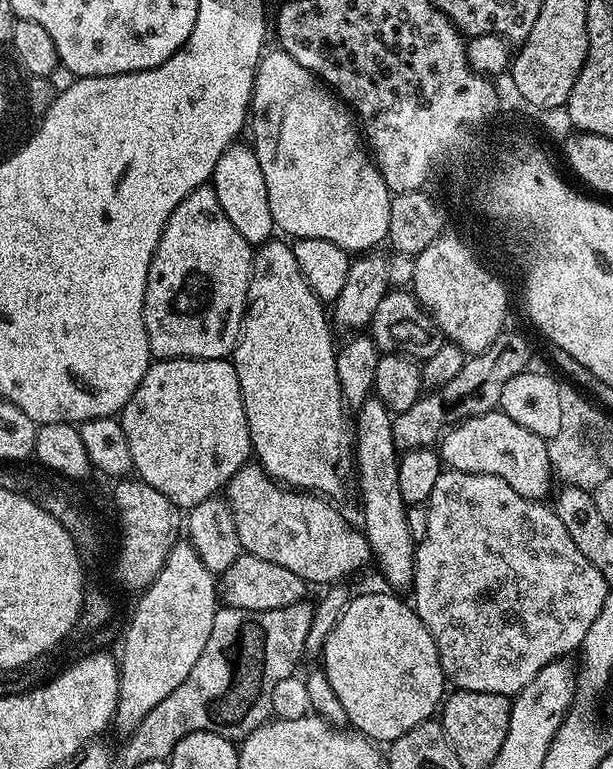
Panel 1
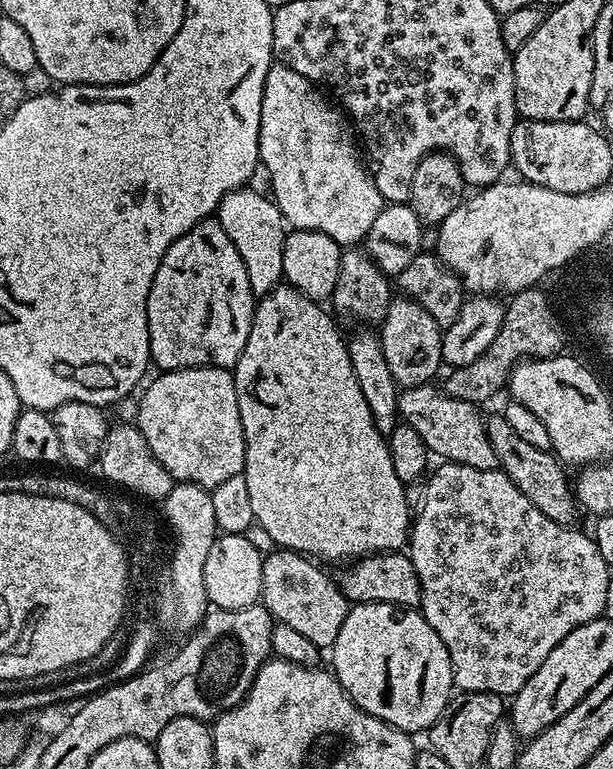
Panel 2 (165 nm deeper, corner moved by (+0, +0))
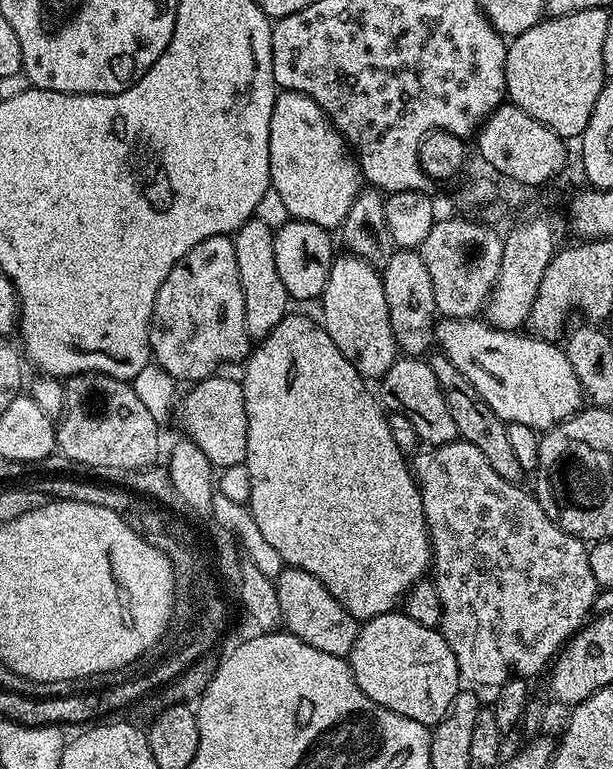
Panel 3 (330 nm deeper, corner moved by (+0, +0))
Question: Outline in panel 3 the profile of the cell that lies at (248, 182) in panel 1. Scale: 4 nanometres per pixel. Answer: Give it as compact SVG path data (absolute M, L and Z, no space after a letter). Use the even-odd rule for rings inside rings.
M261 218L245 221L231 237L234 246L234 258L238 262L238 282L242 286L244 313L246 314L246 330L249 337L262 338L274 326L289 315L290 297L286 286L282 286L282 277L278 274L278 265L274 262L273 225L268 225Z

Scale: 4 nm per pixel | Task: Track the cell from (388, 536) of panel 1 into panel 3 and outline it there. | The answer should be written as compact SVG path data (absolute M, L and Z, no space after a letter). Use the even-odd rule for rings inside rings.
M343 255L333 259L328 285L324 287L322 327L365 382L379 382L398 359L394 330L390 330L390 314L386 310L384 282L381 273L366 261Z

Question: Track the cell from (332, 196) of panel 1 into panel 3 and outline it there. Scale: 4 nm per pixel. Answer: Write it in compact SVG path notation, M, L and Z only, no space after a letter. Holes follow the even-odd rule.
M280 90L276 93L274 110L270 114L270 174L271 191L274 196L276 192L289 217L314 222L329 230L344 223L346 214L350 214L350 206L354 206L356 195L362 190L360 165L344 136L332 125L328 115L301 92Z

